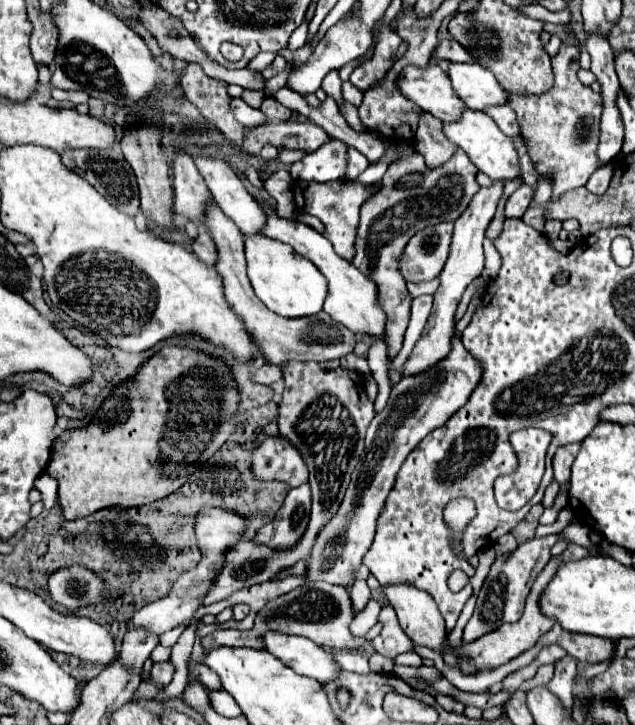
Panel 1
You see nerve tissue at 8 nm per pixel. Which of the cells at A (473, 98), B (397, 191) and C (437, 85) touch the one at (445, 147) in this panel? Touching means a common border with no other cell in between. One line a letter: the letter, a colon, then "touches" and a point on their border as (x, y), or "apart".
A: apart
B: touches (437, 165)
C: touches (434, 116)

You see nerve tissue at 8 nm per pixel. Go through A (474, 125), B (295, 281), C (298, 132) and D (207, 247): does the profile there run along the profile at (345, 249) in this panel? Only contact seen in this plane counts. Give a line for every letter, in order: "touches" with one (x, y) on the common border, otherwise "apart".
A: apart
B: apart
C: apart
D: apart

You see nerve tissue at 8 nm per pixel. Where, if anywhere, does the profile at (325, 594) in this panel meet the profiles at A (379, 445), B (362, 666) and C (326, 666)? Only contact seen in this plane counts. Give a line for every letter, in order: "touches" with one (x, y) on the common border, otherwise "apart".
A: touches (328, 583)
B: touches (343, 650)
C: touches (296, 635)

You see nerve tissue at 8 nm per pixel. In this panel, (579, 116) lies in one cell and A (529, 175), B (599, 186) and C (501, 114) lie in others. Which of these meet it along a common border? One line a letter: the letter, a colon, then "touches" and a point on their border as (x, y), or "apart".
A: touches (530, 156)
B: touches (590, 176)
C: touches (516, 117)

